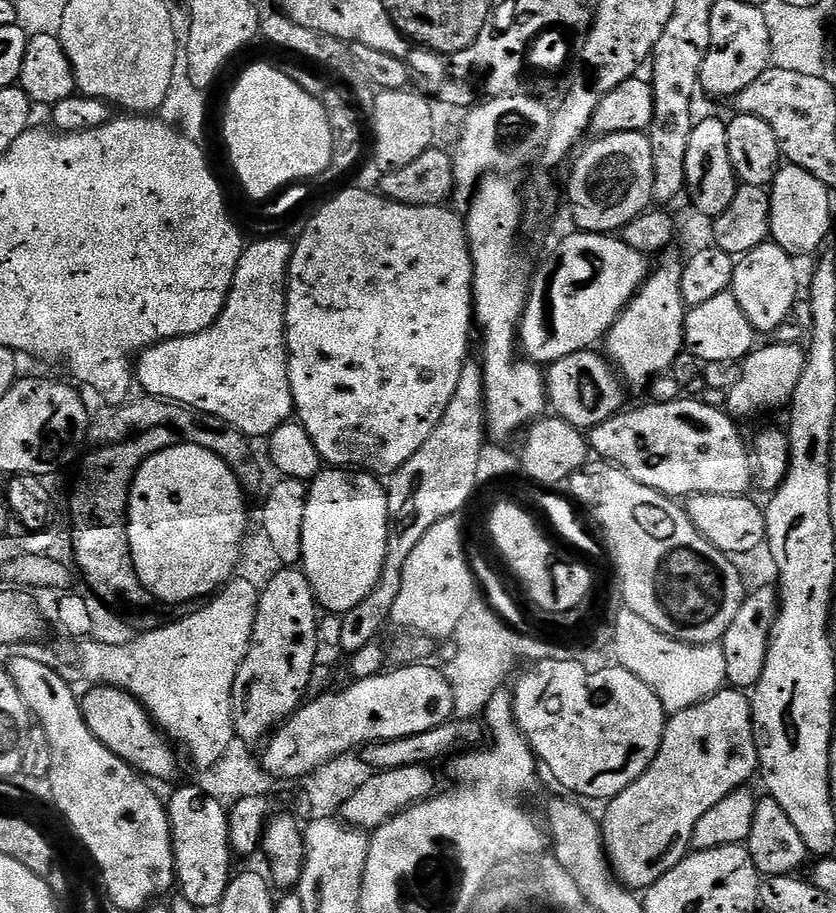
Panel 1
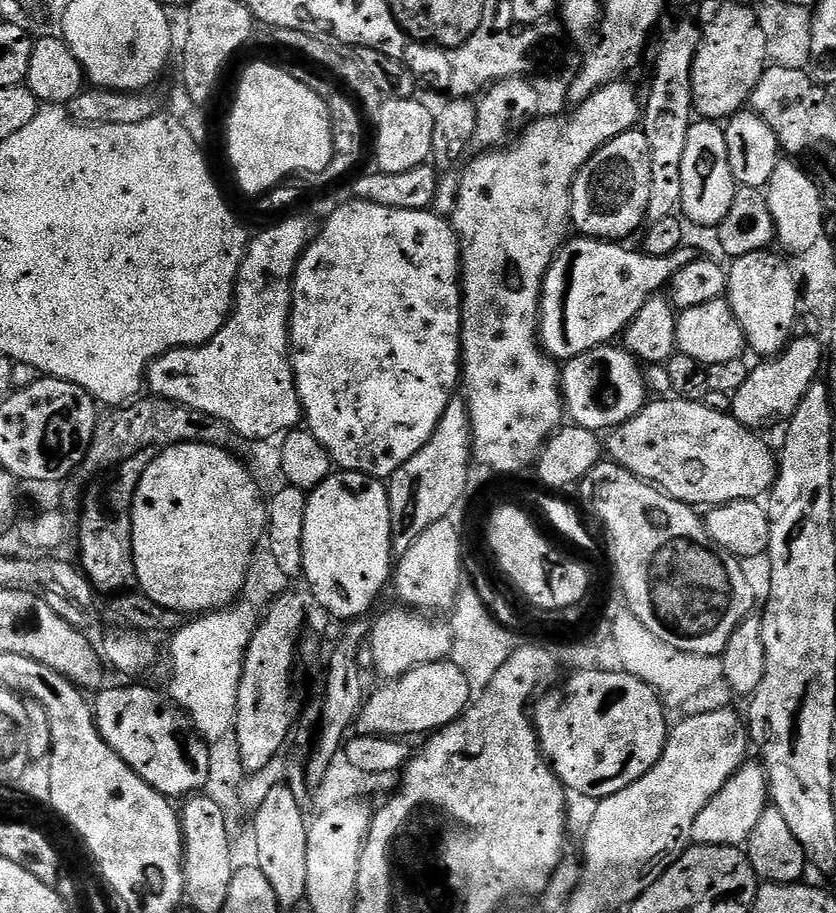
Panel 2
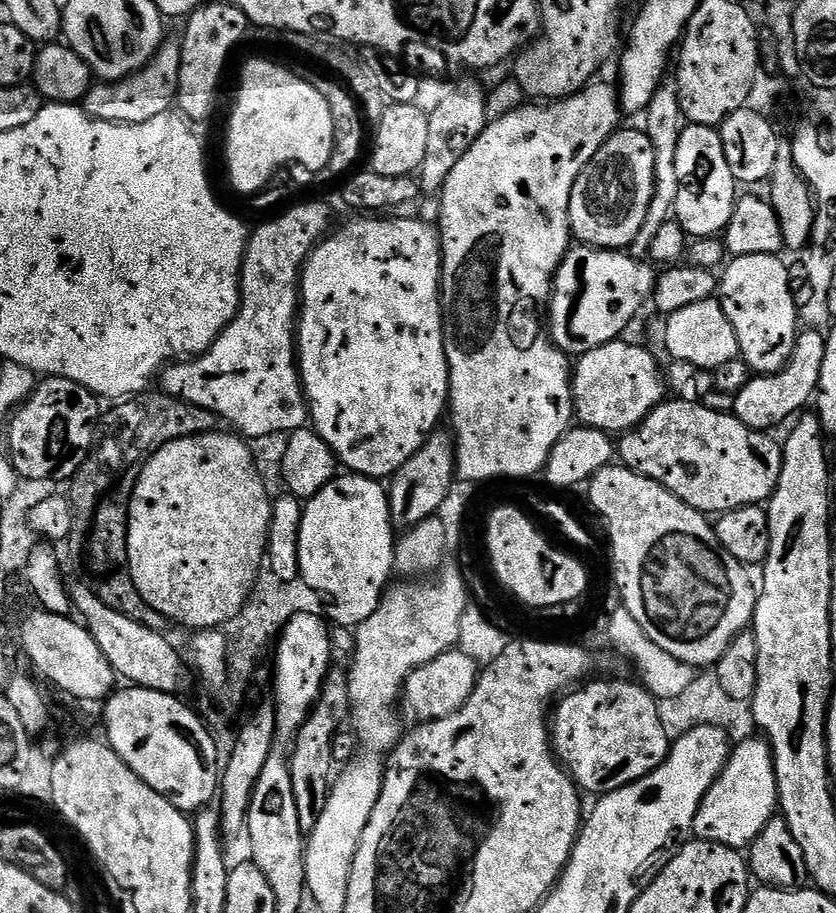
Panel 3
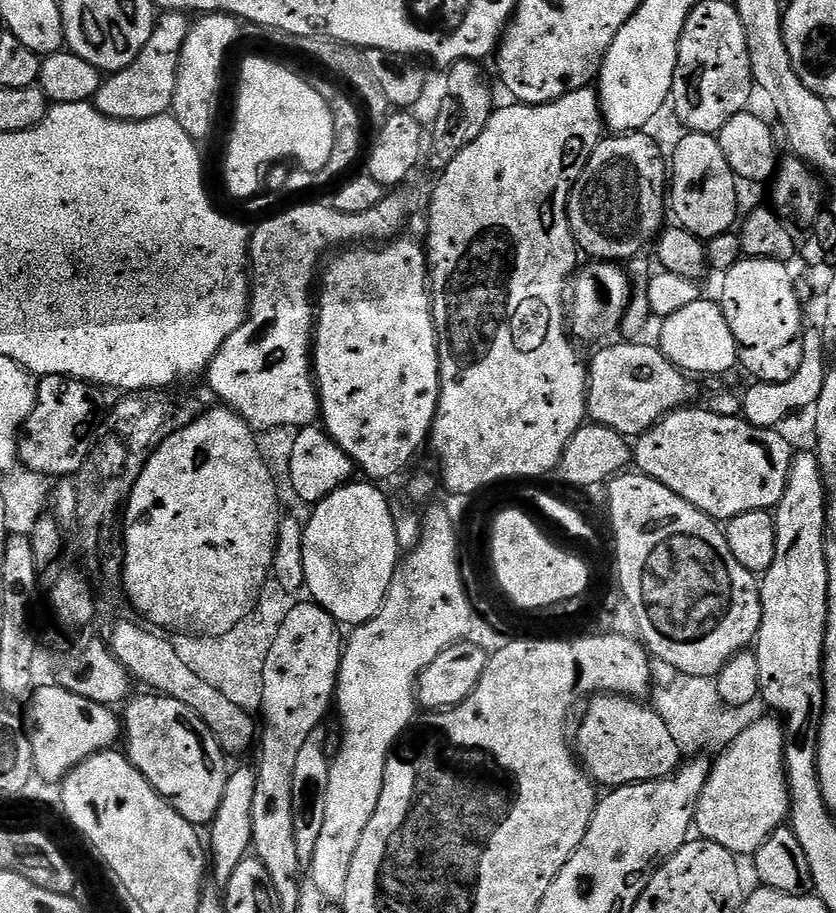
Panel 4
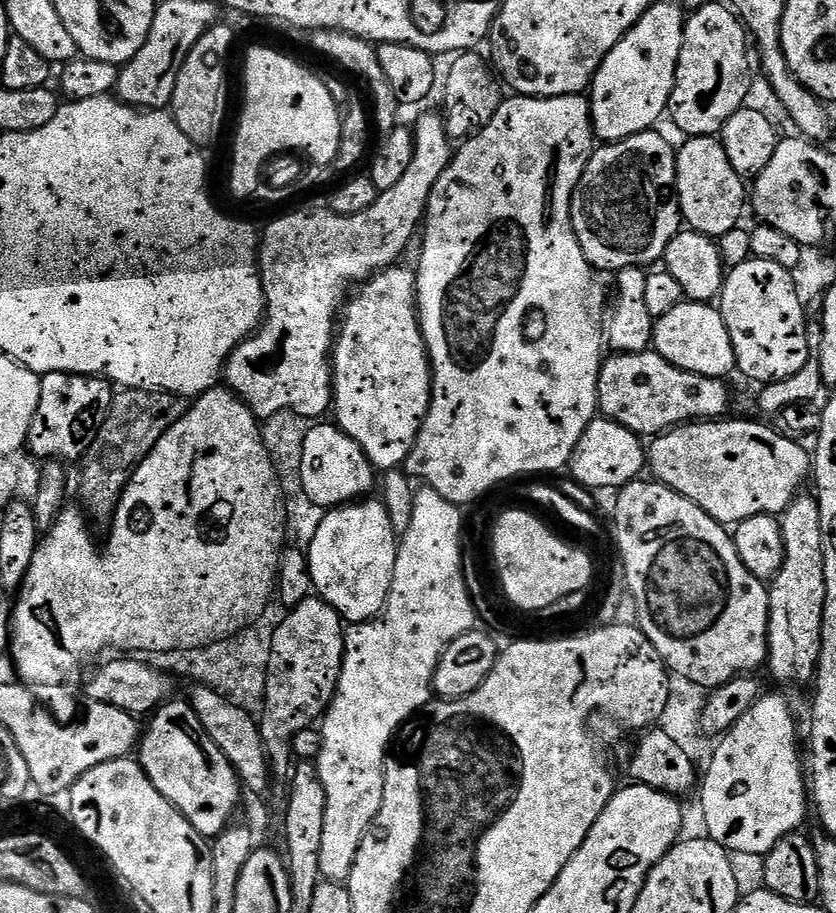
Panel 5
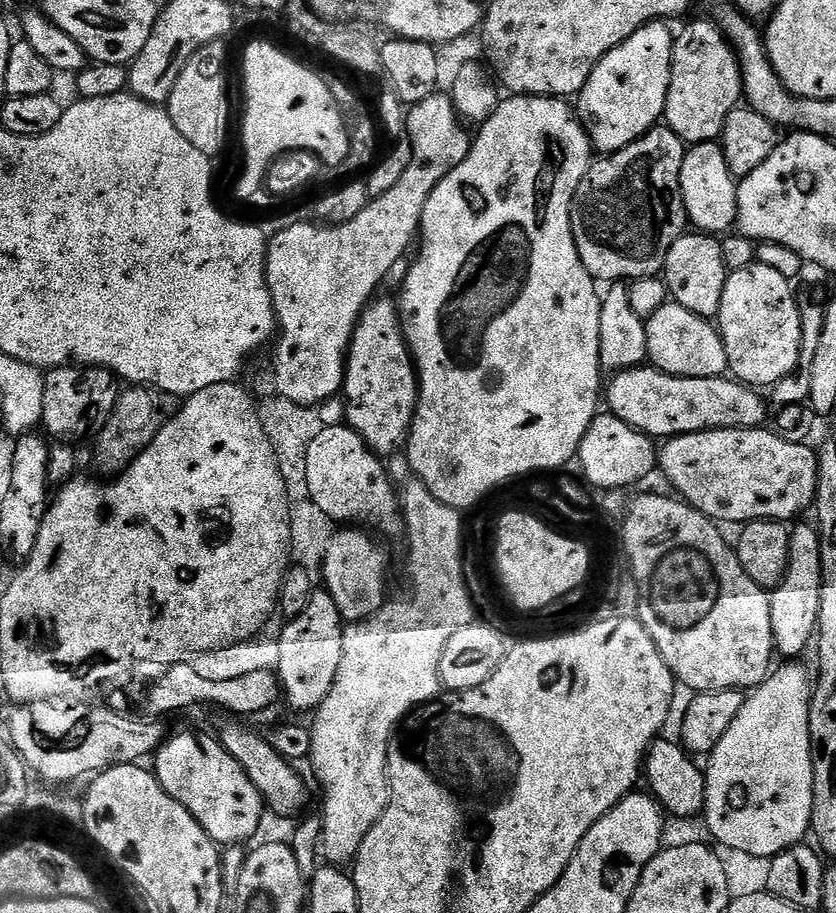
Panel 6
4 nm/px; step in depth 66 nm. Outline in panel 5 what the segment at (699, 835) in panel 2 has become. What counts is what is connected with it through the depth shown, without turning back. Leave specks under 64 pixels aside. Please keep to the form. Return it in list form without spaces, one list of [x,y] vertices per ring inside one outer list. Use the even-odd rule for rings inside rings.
[[[761,695],[756,705],[738,721],[729,732],[725,732],[722,739],[715,745],[713,761],[707,771],[703,773],[702,783],[699,785],[700,792],[700,808],[704,811],[704,824],[708,827],[706,832],[707,839],[718,842],[722,847],[728,849],[729,853],[737,854],[741,852],[744,856],[757,856],[763,858],[768,855],[770,850],[774,850],[774,846],[782,838],[793,835],[797,831],[796,828],[804,820],[804,815],[810,812],[810,792],[806,787],[806,768],[800,765],[800,748],[796,745],[796,720],[792,717],[792,708],[788,705],[788,700],[784,696],[768,696]]]

